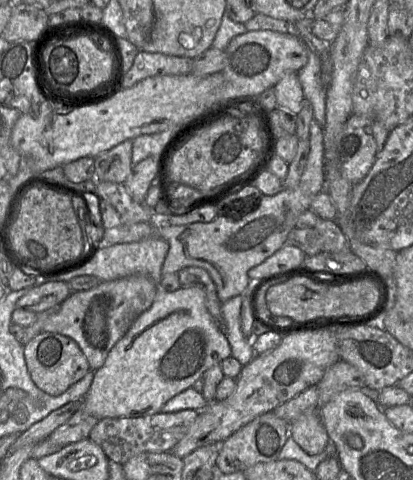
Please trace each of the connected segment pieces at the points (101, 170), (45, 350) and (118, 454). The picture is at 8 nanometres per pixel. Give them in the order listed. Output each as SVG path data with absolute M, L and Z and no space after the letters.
M126 140L114 148L100 154L95 160L95 172L93 180L95 186L100 182L112 182L118 184L125 184L128 176L132 170L132 140Z
M42 332L25 344L24 357L35 385L51 396L61 395L90 371L88 360L78 344L73 339L54 332Z
M187 409L141 417L104 418L92 428L88 438L103 449L109 460L124 464L130 458L144 452L171 451L185 436L197 416L198 411Z

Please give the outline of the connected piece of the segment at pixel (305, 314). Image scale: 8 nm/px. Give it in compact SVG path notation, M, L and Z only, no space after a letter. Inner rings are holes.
M296 275L277 282L266 293L267 310L271 315L307 321L321 317L360 315L371 311L382 297L382 288L372 276L362 276L334 284L309 275Z

